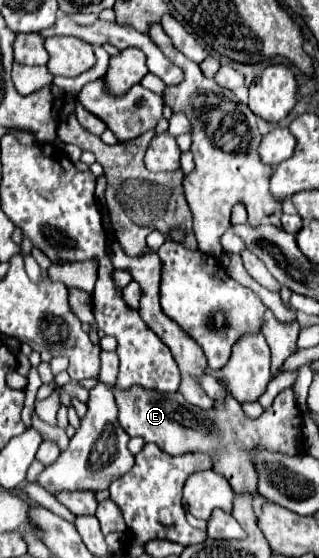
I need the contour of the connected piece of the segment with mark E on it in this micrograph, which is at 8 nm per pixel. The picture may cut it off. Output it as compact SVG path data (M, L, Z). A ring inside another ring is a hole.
M114 386L114 398L116 398L116 404L118 404L118 422L120 426L126 430L128 436L140 436L144 438L146 442L154 442L156 446L160 446L164 452L168 454L186 454L186 452L206 452L212 456L212 468L220 470L222 476L226 480L230 480L234 492L250 492L252 496L258 496L256 492L256 472L254 472L254 462L250 460L250 454L248 450L252 450L254 446L262 446L262 448L268 448L268 450L282 450L284 454L290 454L290 456L296 456L300 452L300 440L302 440L300 410L294 402L294 396L292 396L292 388L286 388L282 390L272 408L266 408L264 414L257 420L251 420L247 416L244 416L240 404L226 392L226 400L222 404L216 404L216 408L212 412L206 412L206 410L200 410L200 408L194 408L192 404L188 404L184 400L184 396L180 396L180 392L172 392L172 394L160 394L160 392L152 392L152 390L146 390L146 388L140 388L140 386L132 386L128 390L120 390Z

